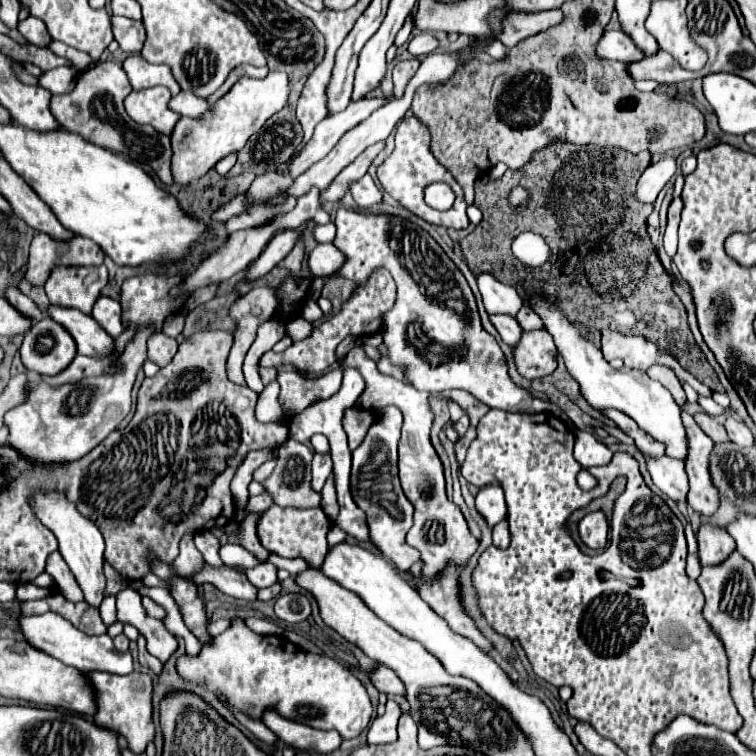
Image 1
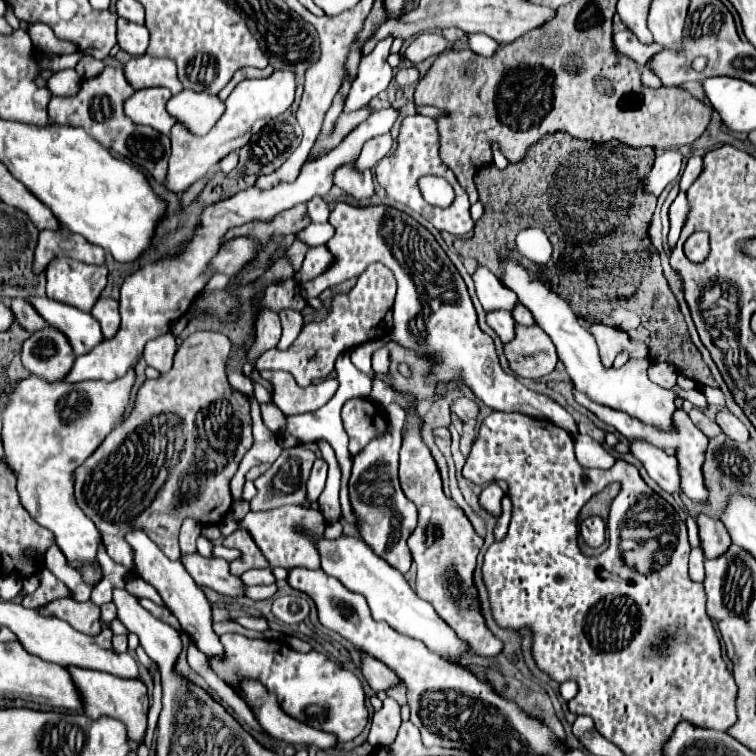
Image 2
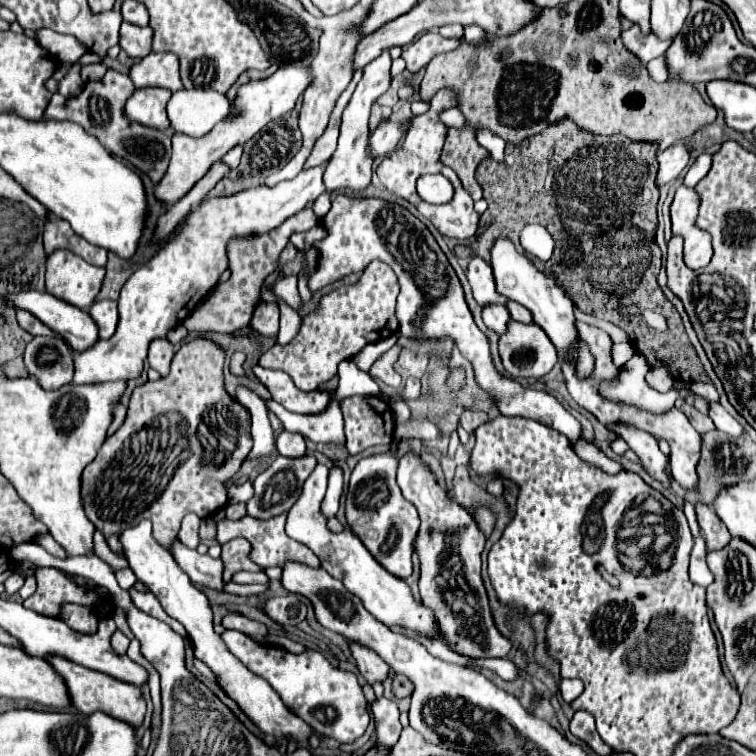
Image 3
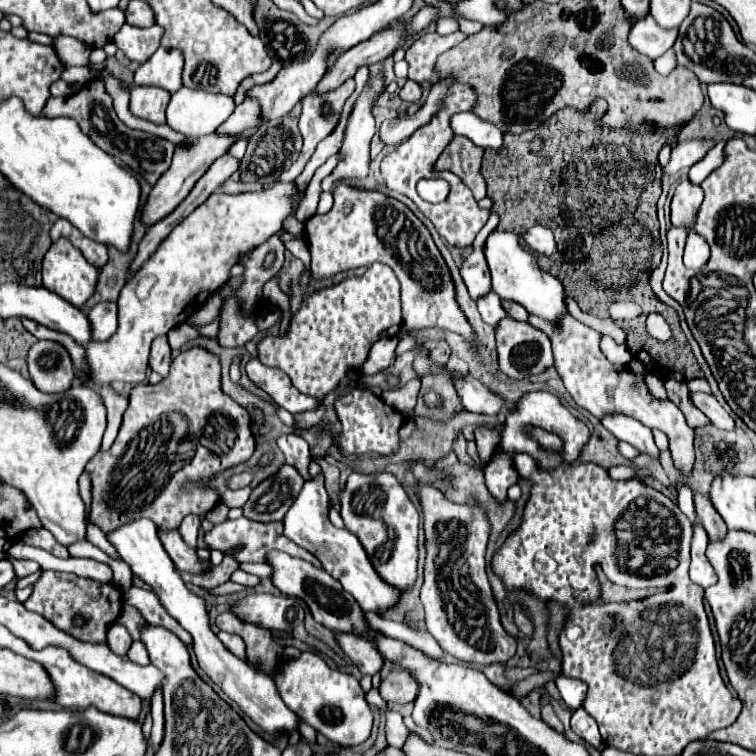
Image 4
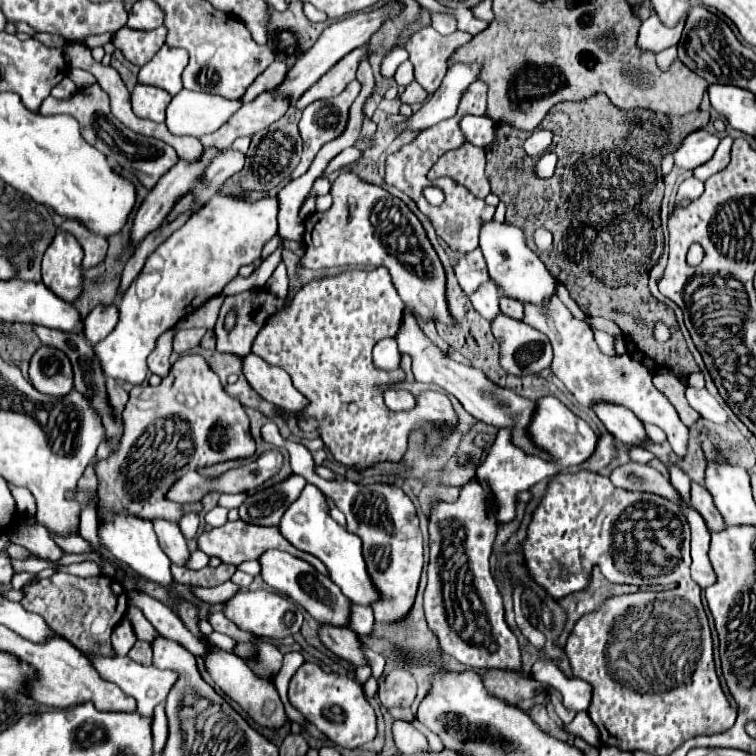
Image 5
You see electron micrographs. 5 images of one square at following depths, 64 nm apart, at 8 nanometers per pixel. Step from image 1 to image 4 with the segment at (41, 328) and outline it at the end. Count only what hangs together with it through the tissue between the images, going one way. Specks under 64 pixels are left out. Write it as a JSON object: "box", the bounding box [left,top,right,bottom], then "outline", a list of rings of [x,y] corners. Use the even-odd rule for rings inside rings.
{"box":[28,340,74,392],"outline":[[[40,340],[28,352],[28,368],[34,386],[42,392],[62,392],[72,386],[74,366],[66,350],[56,342]]]}

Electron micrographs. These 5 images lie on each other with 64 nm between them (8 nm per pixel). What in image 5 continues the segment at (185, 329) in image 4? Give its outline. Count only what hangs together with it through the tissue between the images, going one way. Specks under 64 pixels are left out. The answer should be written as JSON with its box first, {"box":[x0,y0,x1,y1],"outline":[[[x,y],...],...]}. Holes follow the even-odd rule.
{"box":[174,328,206,356],"outline":[[[196,328],[196,330],[178,330],[174,336],[174,350],[182,356],[184,352],[196,348],[206,334],[206,328]]]}

